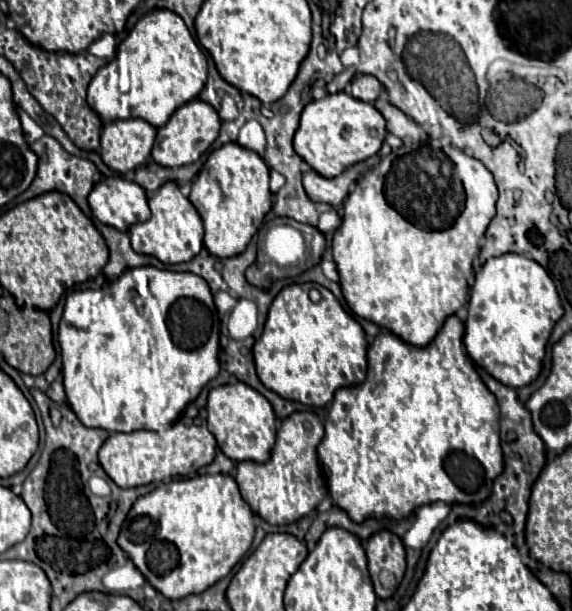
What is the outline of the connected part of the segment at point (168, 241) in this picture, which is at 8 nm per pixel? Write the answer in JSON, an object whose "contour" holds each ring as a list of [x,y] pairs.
{"contour":[[[172,181],[164,183],[154,193],[154,197],[150,197],[148,203],[150,203],[152,217],[146,223],[136,223],[128,229],[132,249],[142,255],[152,255],[164,265],[184,263],[184,261],[190,261],[194,255],[198,255],[202,249],[202,237],[204,237],[202,219],[194,209],[194,205],[180,193],[178,185]]]}

